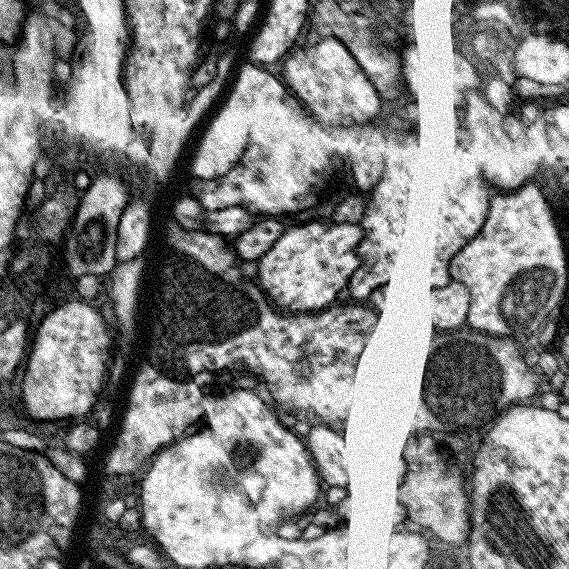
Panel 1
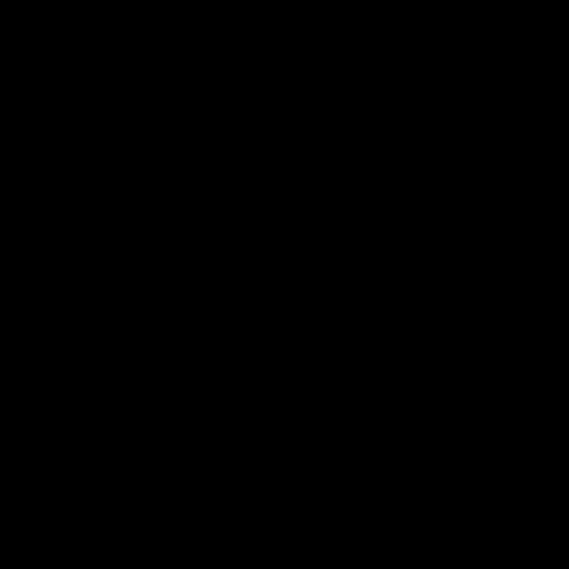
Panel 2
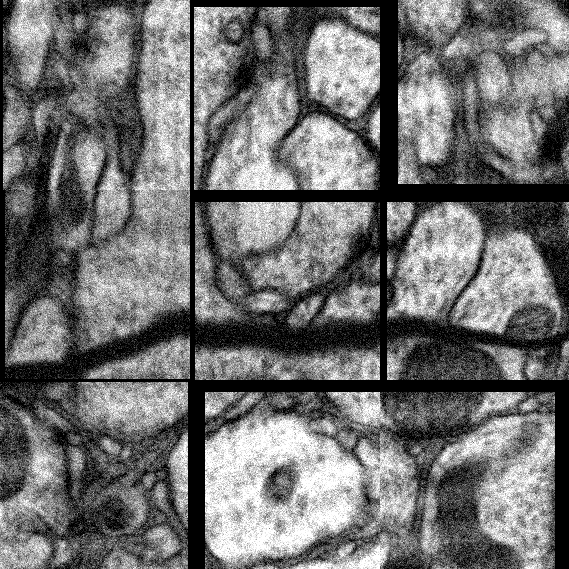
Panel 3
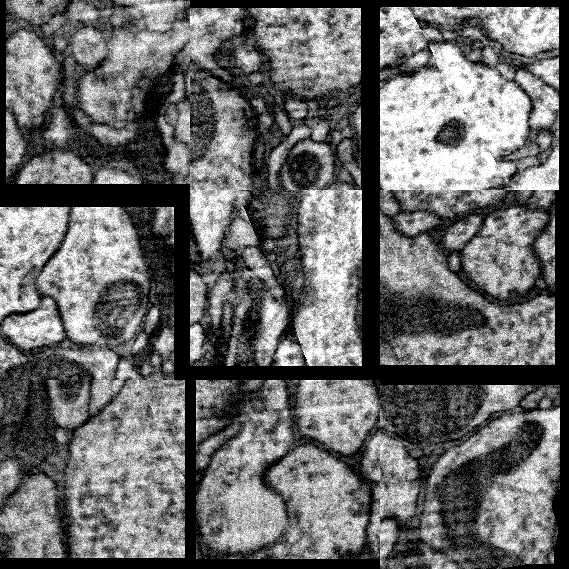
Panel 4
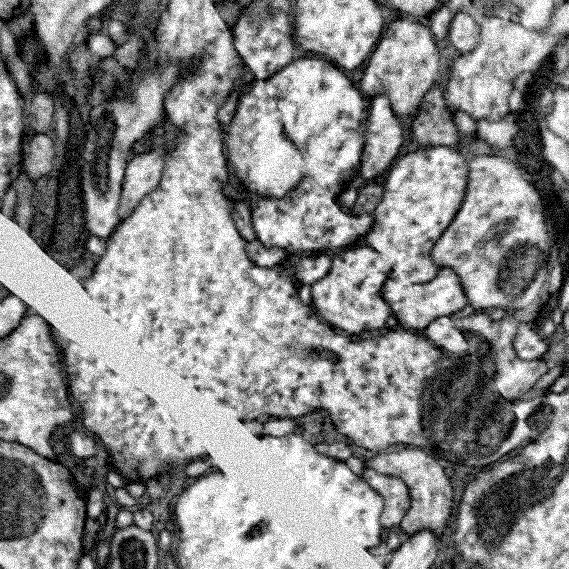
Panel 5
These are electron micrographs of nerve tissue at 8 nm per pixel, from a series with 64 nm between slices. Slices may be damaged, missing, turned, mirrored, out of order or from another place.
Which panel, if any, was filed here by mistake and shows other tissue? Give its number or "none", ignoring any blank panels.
none

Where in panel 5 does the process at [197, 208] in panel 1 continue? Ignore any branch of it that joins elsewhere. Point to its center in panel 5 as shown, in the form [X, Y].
[242, 216]

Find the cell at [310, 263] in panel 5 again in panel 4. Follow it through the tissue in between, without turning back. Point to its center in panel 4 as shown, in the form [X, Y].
[461, 232]

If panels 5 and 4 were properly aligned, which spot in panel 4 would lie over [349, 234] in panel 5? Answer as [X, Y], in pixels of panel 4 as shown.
[501, 192]

